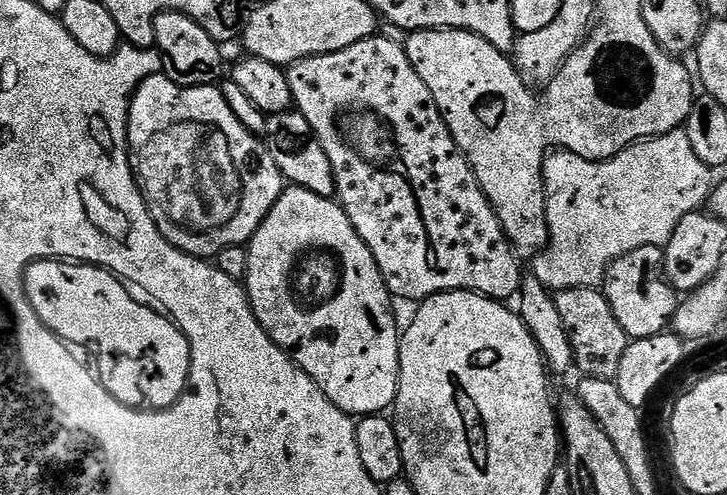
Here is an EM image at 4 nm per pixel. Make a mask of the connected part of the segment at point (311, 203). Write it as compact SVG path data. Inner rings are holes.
M285 187L284 193L280 195L278 202L274 202L270 214L266 214L262 226L258 226L258 230L248 241L246 247L248 250L248 273L242 283L247 291L250 306L254 310L254 316L258 318L262 330L266 330L269 338L282 351L287 352L289 358L300 369L306 374L310 374L310 378L316 383L318 390L322 390L322 394L326 394L326 398L330 398L330 402L334 402L334 406L338 406L338 410L342 410L347 416L363 418L387 413L395 405L396 391L400 381L400 337L402 328L401 325L396 325L396 316L392 313L394 297L386 286L384 275L380 273L378 262L374 262L374 254L370 254L366 242L362 242L362 238L354 230L354 226L348 215L344 213L343 207L335 199L319 196L305 188Z

